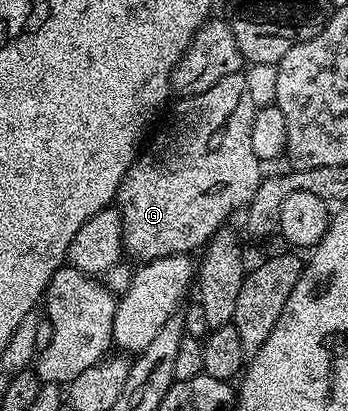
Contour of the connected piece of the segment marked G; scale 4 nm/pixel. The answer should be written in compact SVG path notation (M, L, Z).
M243 73L222 77L218 85L210 85L210 89L202 93L175 101L176 104L171 104L172 116L164 123L165 131L156 136L153 134L147 140L146 146L137 154L136 162L120 182L114 200L122 217L125 252L140 259L136 261L199 252L214 232L229 222L228 218L235 211L243 212L247 208L262 178L262 164L258 157L254 157L250 142L250 125L254 125L257 107L250 97Z

